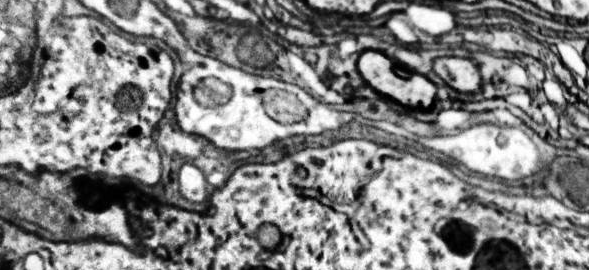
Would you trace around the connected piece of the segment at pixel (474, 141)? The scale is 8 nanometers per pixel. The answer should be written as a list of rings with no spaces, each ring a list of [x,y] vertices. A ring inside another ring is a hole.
[[[491,122],[473,124],[467,130],[461,130],[455,136],[431,136],[431,138],[417,138],[425,148],[443,152],[449,158],[461,162],[473,172],[479,172],[483,176],[501,178],[501,180],[521,180],[525,176],[531,176],[539,172],[539,150],[533,144],[533,140],[519,128],[511,126],[497,126]]]

